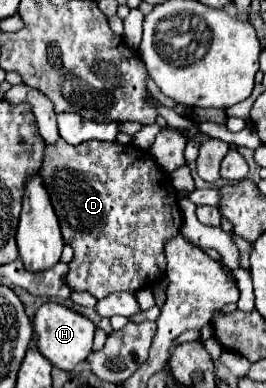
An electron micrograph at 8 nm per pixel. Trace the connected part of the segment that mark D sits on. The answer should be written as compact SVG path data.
M59 138L55 144L45 146L39 176L43 178L53 210L59 218L63 240L75 252L67 274L67 284L73 290L85 290L99 300L119 290L149 288L165 276L163 242L167 242L171 234L179 232L183 220L177 204L177 190L173 184L169 184L167 174L155 162L149 150L141 150L139 156L137 148L117 142L91 140L73 146Z

